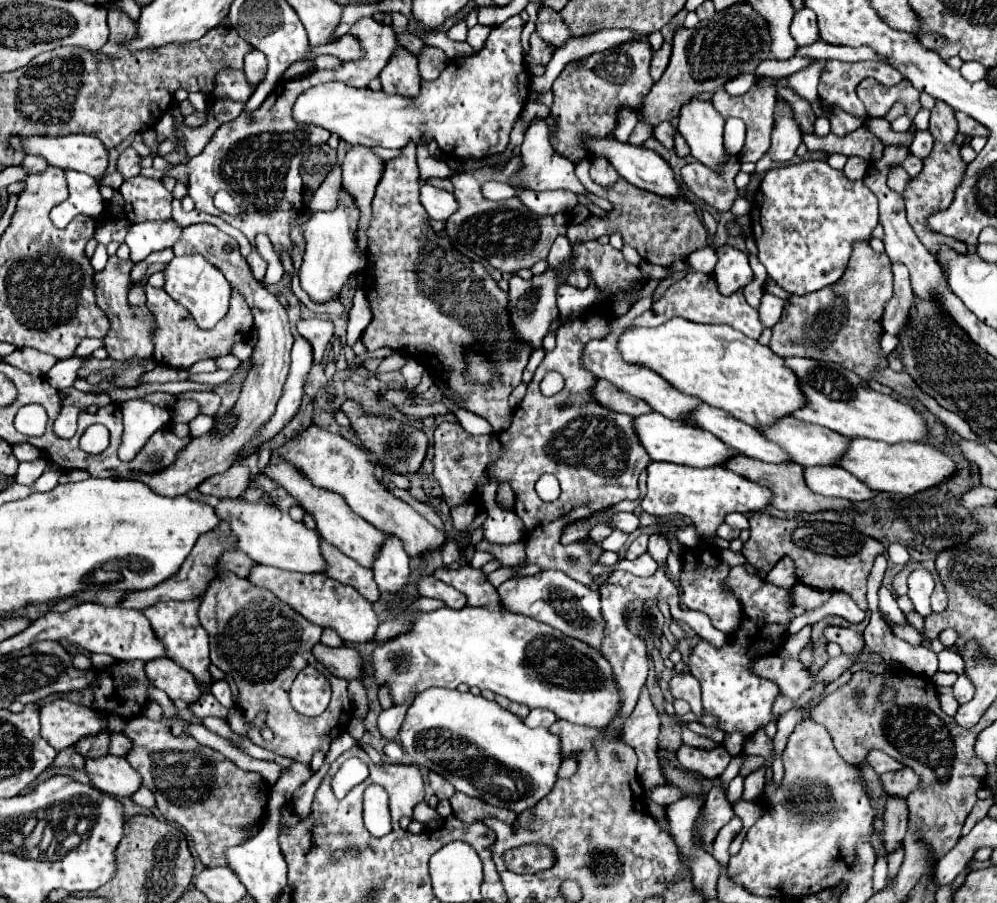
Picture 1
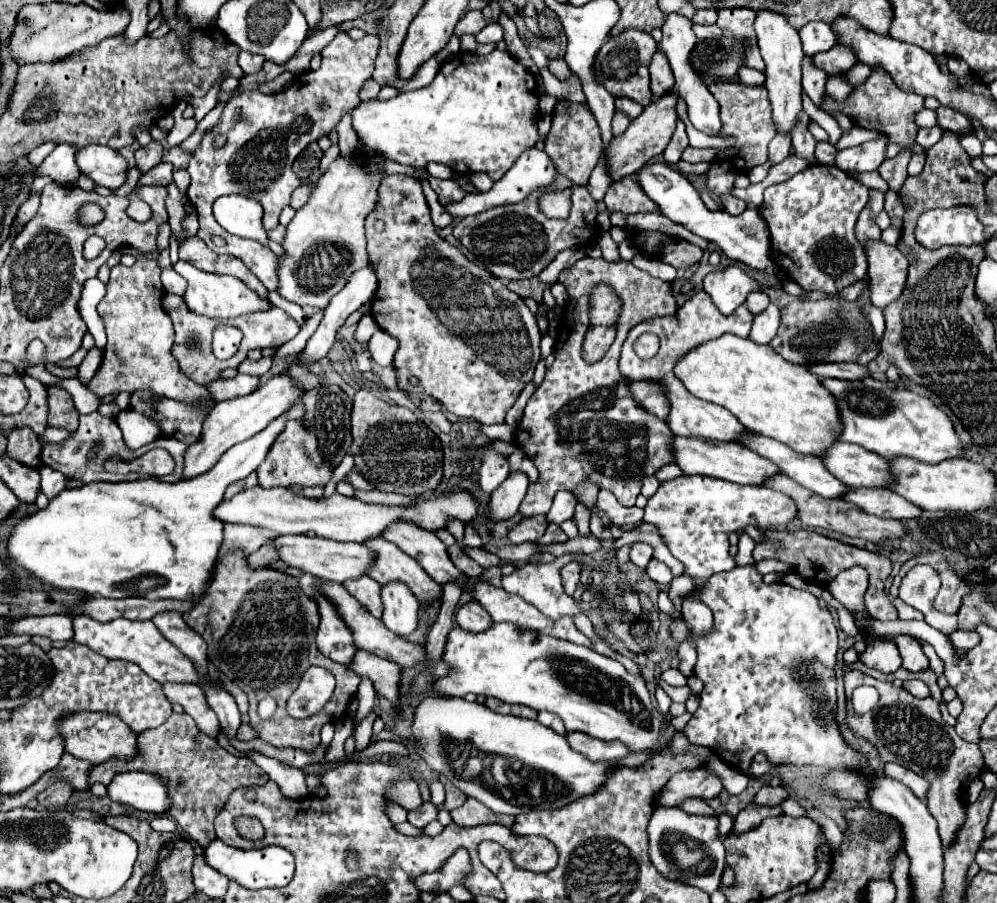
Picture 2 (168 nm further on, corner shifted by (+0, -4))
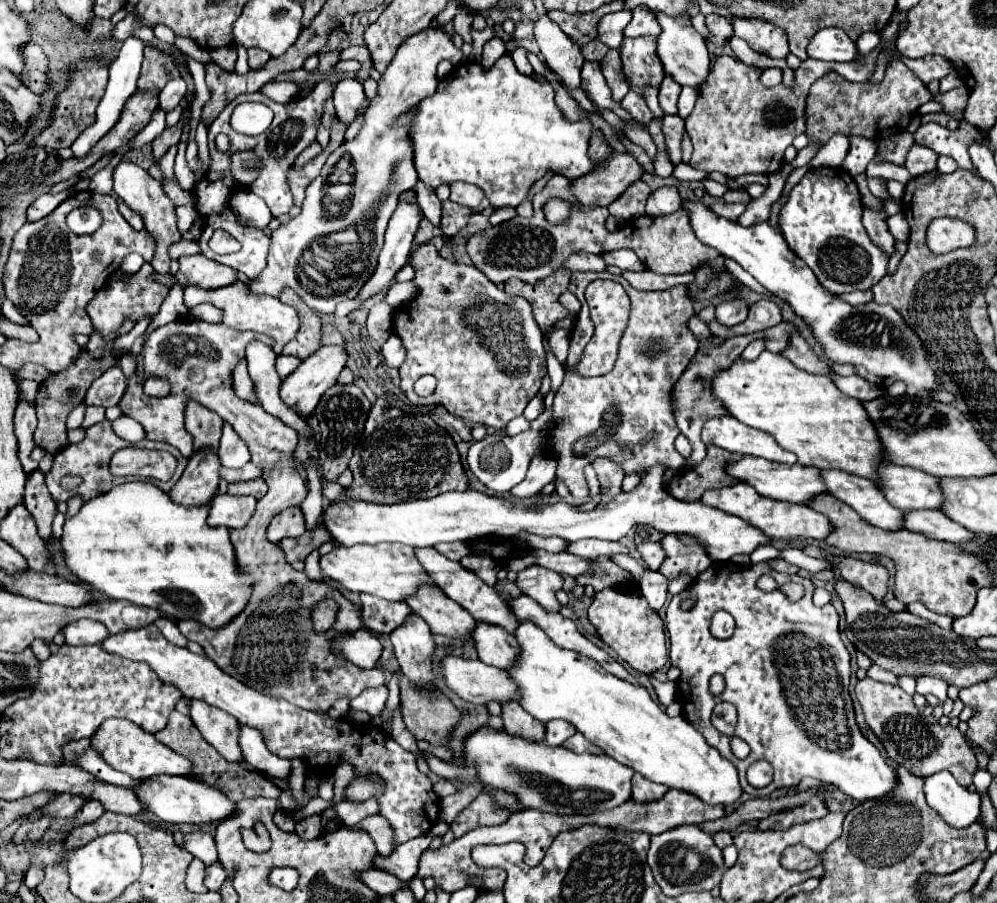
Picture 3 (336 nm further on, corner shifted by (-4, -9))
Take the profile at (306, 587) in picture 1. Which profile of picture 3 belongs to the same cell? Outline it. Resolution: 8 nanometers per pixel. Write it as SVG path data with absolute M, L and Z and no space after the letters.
M454 655L444 657L442 661L442 671L446 685L458 693L464 701L470 703L508 703L508 701L518 701L518 691L516 683L508 679L508 671L490 667L486 663L470 661L470 659L460 659Z

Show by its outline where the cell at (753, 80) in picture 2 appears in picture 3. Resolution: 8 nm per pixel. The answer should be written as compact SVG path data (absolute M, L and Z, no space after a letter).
M766 69L766 71L762 71L760 81L762 81L766 87L774 87L774 85L782 83L782 69Z

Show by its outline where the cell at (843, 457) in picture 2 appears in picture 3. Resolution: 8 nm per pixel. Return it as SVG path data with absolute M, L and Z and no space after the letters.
M884 463L880 467L880 489L886 499L900 507L902 511L918 509L942 509L944 495L940 491L940 479L916 471L912 467L900 467L894 463Z

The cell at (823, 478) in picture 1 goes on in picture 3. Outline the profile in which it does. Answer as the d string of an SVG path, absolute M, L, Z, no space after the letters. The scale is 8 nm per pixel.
M908 511L904 519L904 527L908 531L928 535L930 539L948 541L954 545L964 545L976 539L976 533L960 527L958 523L948 519L942 511Z

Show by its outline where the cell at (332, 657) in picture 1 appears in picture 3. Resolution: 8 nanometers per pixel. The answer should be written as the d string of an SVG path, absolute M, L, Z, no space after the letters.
M400 673L400 699L402 699L402 715L408 729L414 737L428 741L432 745L448 745L452 731L460 723L460 709L448 701L448 697L440 691L432 691L428 695L418 693L410 687L408 679Z

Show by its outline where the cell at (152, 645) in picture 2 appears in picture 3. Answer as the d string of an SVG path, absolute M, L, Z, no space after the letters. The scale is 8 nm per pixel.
M156 625L110 635L106 641L102 641L102 647L112 655L120 655L124 659L146 661L164 683L172 683L174 687L178 687L184 697L218 707L234 715L242 725L262 731L262 739L268 751L284 759L302 759L318 777L330 775L340 763L354 765L356 777L380 777L384 781L384 791L376 795L378 815L386 817L390 827L396 831L394 847L426 835L438 821L440 801L432 791L430 779L418 771L414 753L402 749L388 733L384 733L382 727L376 727L372 723L360 725L346 717L332 719L328 713L306 711L284 699L254 691L218 669L216 663L206 655L196 655L186 647L168 643Z

